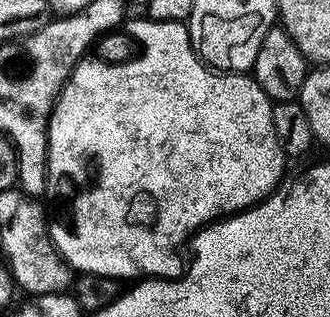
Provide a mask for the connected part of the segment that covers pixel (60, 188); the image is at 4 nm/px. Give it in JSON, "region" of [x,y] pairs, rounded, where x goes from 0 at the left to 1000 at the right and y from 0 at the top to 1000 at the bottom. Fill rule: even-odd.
{"region":[[[542,66],[388,69],[385,104],[415,104],[427,142],[439,142],[439,180],[427,192],[367,186],[367,218],[330,218],[330,186],[258,174],[215,218],[209,243],[191,259],[173,315],[161,322],[161,353],[148,363],[142,423],[142,596],[173,621],[221,621],[209,634],[209,697],[158,726],[161,776],[185,798],[188,817],[212,852],[236,864],[279,864],[297,877],[403,874],[430,868],[488,868],[500,833],[536,798],[548,770],[570,763],[600,722],[639,697],[758,659],[785,634],[800,634],[867,555],[864,508],[870,486],[852,470],[827,401],[821,312],[767,252],[764,240],[709,224],[661,224],[621,202],[600,180],[573,132],[573,95]]]}

